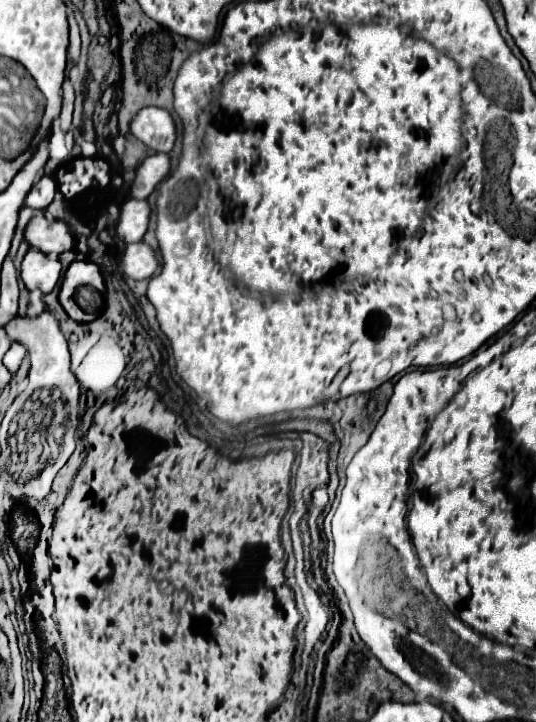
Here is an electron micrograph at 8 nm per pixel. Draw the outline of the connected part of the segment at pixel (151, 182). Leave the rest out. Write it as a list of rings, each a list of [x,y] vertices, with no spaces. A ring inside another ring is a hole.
[[[153,154],[145,158],[135,172],[135,180],[129,188],[129,196],[135,200],[145,200],[167,174],[169,174],[167,154]]]

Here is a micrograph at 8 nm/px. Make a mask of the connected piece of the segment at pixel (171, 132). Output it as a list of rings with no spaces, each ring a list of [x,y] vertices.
[[[141,108],[129,122],[131,134],[157,152],[171,152],[175,144],[175,122],[163,108]]]

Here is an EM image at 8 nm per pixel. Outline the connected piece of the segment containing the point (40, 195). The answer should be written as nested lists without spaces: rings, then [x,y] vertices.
[[[45,176],[45,178],[41,178],[41,180],[31,188],[31,192],[27,194],[23,206],[31,208],[31,210],[45,210],[45,208],[51,204],[55,192],[57,192],[55,180],[49,178],[49,176]]]

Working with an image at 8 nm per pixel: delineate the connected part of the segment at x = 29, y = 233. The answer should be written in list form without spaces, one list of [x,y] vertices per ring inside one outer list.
[[[33,216],[27,222],[23,236],[31,248],[37,248],[47,256],[59,256],[75,246],[75,238],[67,224],[59,220],[49,222],[45,216]]]

